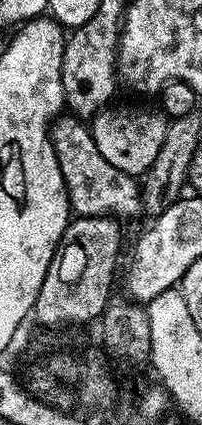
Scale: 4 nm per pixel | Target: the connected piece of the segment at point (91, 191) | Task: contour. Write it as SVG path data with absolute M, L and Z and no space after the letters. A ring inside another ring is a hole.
M75 116L57 117L56 121L50 127L50 137L52 146L56 149L56 155L62 168L62 180L68 189L68 205L73 215L82 218L107 218L109 216L117 220L132 218L142 210L142 201L140 199L140 188L137 179L131 174L122 172L98 152L98 144L94 144L94 136L91 129L81 119Z

